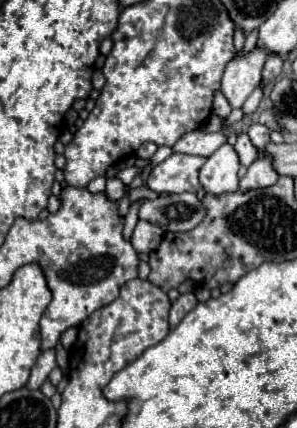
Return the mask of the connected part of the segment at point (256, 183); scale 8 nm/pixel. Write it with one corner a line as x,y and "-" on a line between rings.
261,156
247,168
247,174
239,180
239,192
269,188
277,182
277,178
279,178
279,174
273,170
271,160
267,156

